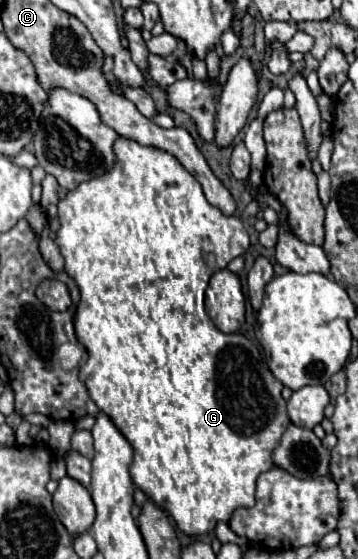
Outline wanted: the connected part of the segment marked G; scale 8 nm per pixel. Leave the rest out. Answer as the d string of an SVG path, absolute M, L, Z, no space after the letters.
M119 137L113 143L115 151L115 163L113 169L101 177L89 179L79 183L73 191L67 191L63 199L57 203L57 217L59 217L59 229L57 229L57 247L65 259L65 271L71 279L75 279L81 301L75 311L75 337L79 343L87 349L87 363L81 367L79 378L89 391L89 397L95 401L95 405L101 409L101 413L109 415L109 419L115 423L115 427L123 433L123 437L133 447L133 463L131 463L131 477L135 485L145 491L147 497L151 497L157 505L167 509L181 531L187 535L203 535L215 529L217 521L229 521L229 515L237 507L253 507L255 503L255 481L261 473L269 471L273 467L273 449L279 445L281 435L285 433L289 425L285 399L281 397L283 385L275 379L275 375L269 371L267 363L261 359L261 353L253 341L249 341L241 333L221 333L209 315L205 313L203 297L205 289L209 285L209 279L215 271L225 269L227 263L239 255L243 255L249 247L249 235L243 227L243 221L235 215L227 217L221 213L221 209L213 207L199 185L199 181L167 151L139 145L133 139Z

